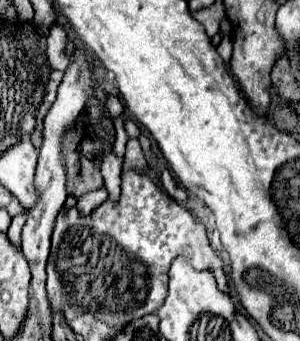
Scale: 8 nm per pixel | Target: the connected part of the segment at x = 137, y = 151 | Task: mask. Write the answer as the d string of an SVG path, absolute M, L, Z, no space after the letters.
M128 139L126 155L124 155L124 169L142 169L144 165L146 165L146 159L142 155L138 139Z

